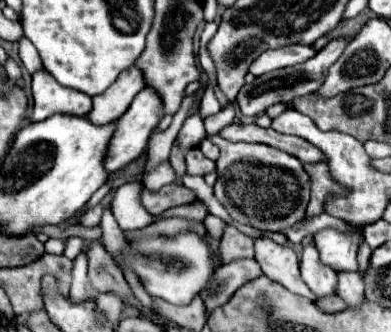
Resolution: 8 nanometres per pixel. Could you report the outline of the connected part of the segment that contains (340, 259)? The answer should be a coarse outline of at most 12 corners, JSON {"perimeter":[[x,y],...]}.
{"perimeter":[[325,229],[315,235],[321,261],[357,271],[363,235]]}

